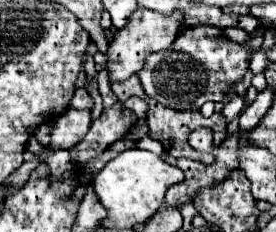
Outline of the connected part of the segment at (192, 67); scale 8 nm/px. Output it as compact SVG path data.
M212 25L186 27L186 53L174 47L170 47L170 51L178 55L176 61L154 61L154 55L150 55L138 77L146 95L160 101L164 107L176 111L200 111L206 101L224 101L230 89L244 77L252 57L252 49L232 43L222 35L218 27Z

